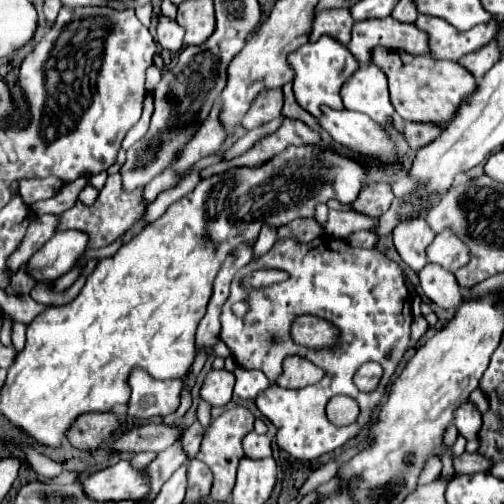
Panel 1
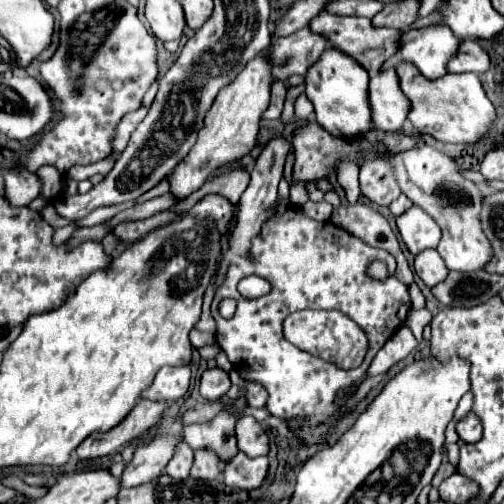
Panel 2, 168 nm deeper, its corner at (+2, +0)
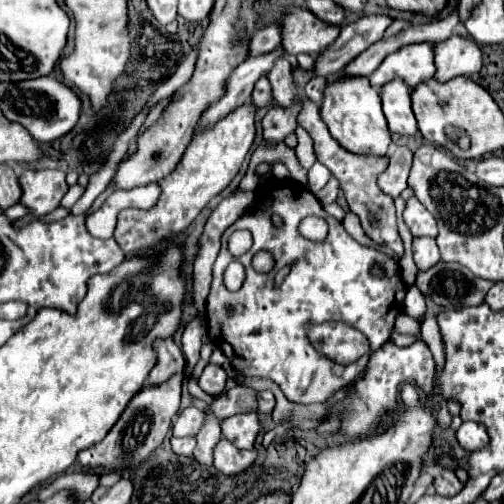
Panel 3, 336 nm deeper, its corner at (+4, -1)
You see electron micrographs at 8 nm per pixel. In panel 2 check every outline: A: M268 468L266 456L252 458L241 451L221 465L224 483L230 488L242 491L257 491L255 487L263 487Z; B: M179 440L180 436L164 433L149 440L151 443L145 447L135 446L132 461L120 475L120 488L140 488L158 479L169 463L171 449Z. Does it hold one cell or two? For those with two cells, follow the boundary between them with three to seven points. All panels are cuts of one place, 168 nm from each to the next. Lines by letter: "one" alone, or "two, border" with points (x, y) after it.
A: one
B: one

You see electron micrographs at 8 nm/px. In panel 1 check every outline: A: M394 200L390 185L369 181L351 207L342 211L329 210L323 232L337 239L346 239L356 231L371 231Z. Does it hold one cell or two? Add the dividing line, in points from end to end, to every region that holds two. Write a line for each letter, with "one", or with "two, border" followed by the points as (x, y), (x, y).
A: two, border (351, 207), (357, 212), (377, 218)

